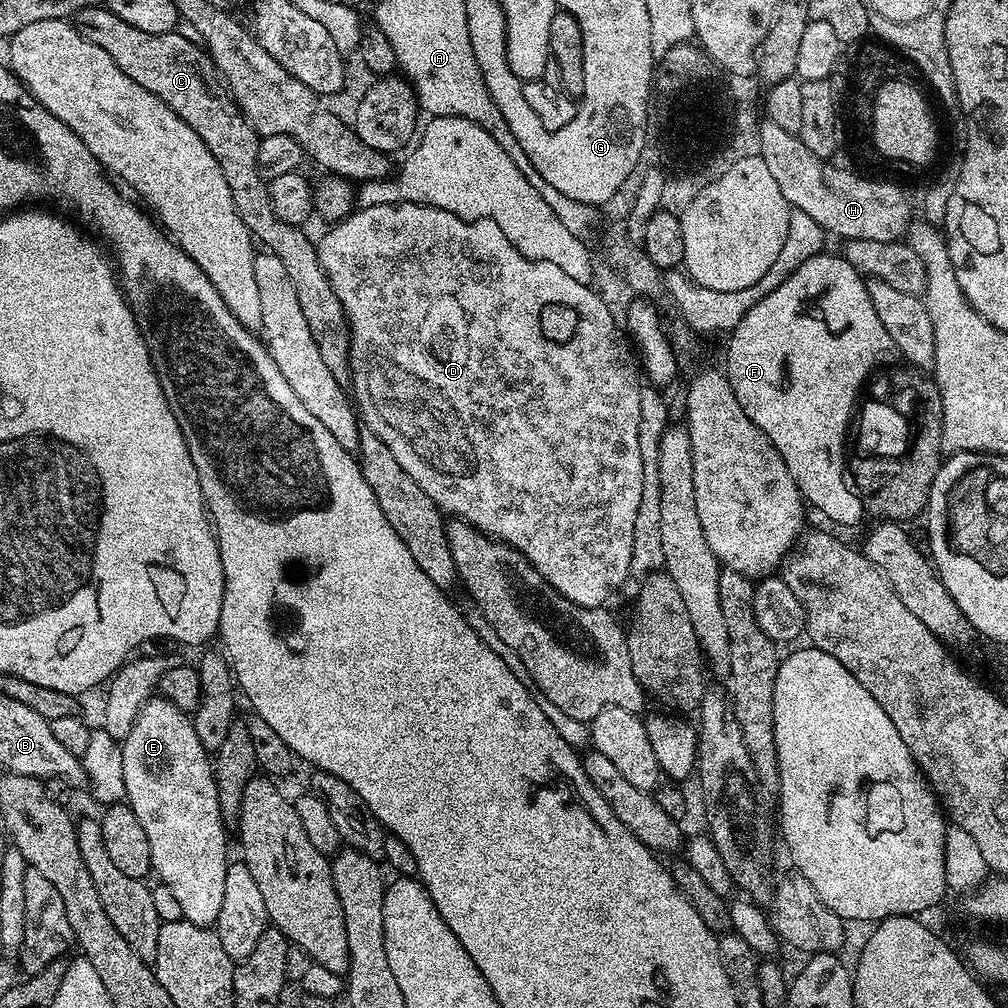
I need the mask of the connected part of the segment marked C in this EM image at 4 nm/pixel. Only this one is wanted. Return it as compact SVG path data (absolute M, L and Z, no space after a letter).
M107 6L83 8L81 12L76 13L74 20L82 38L86 38L90 42L94 42L94 46L106 50L106 54L110 54L110 58L114 58L116 65L126 75L134 78L134 82L138 82L138 86L150 90L150 94L154 94L159 100L166 102L166 106L170 106L170 110L174 110L174 114L178 114L178 118L182 118L182 122L186 122L190 126L190 130L194 130L194 134L198 134L198 138L202 138L202 142L206 142L206 150L210 150L210 154L214 154L214 158L226 178L226 186L230 186L230 194L234 198L234 206L238 210L242 222L253 237L259 243L261 240L264 243L263 247L276 255L282 262L282 266L286 266L286 274L290 274L290 282L294 285L294 294L298 294L298 306L302 306L302 314L306 314L310 334L314 338L314 342L318 342L318 354L322 354L322 362L326 362L326 366L338 378L347 377L350 372L348 367L348 341L350 339L348 320L344 317L344 311L340 309L340 303L336 301L328 278L320 266L320 259L316 254L316 244L308 241L303 227L296 227L280 221L273 214L269 185L260 176L256 165L260 137L246 122L246 118L240 113L240 109L236 107L232 97L227 94L222 95L222 92L222 97L220 97L219 90L212 85L212 80L208 77L210 68L206 63L206 56L201 45L199 43L191 44L186 37L179 36L179 31L176 30L162 34L146 34L146 30L138 30L138 26L130 26L130 22L122 22L122 18L118 18Z

